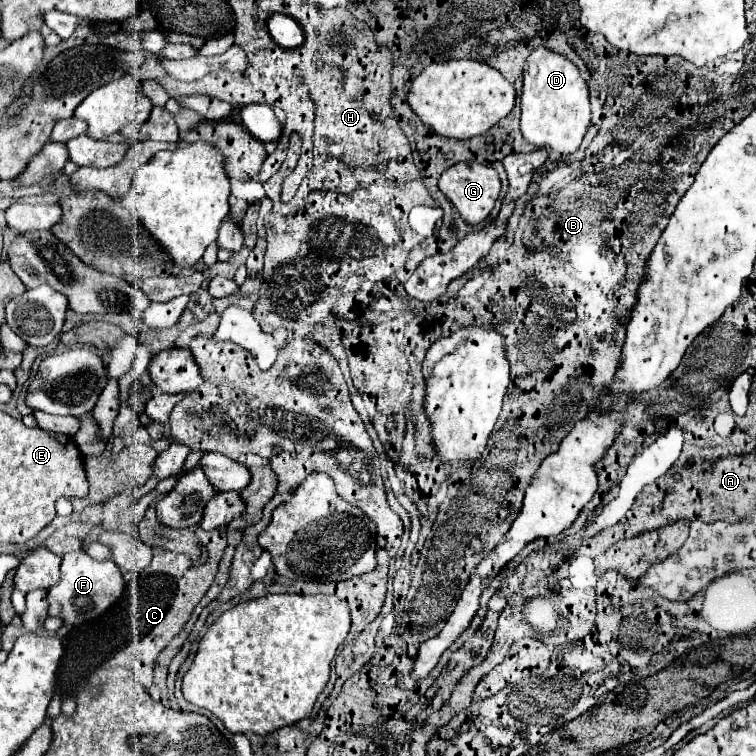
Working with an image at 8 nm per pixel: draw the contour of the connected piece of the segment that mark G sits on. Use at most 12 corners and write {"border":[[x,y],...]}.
{"border":[[456,163],[440,191],[462,219],[488,217],[500,193],[498,173],[484,163]]}

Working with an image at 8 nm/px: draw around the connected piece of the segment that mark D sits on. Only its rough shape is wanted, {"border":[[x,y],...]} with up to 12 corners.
{"border":[[536,47],[524,67],[522,135],[562,155],[590,125],[588,81]]}

